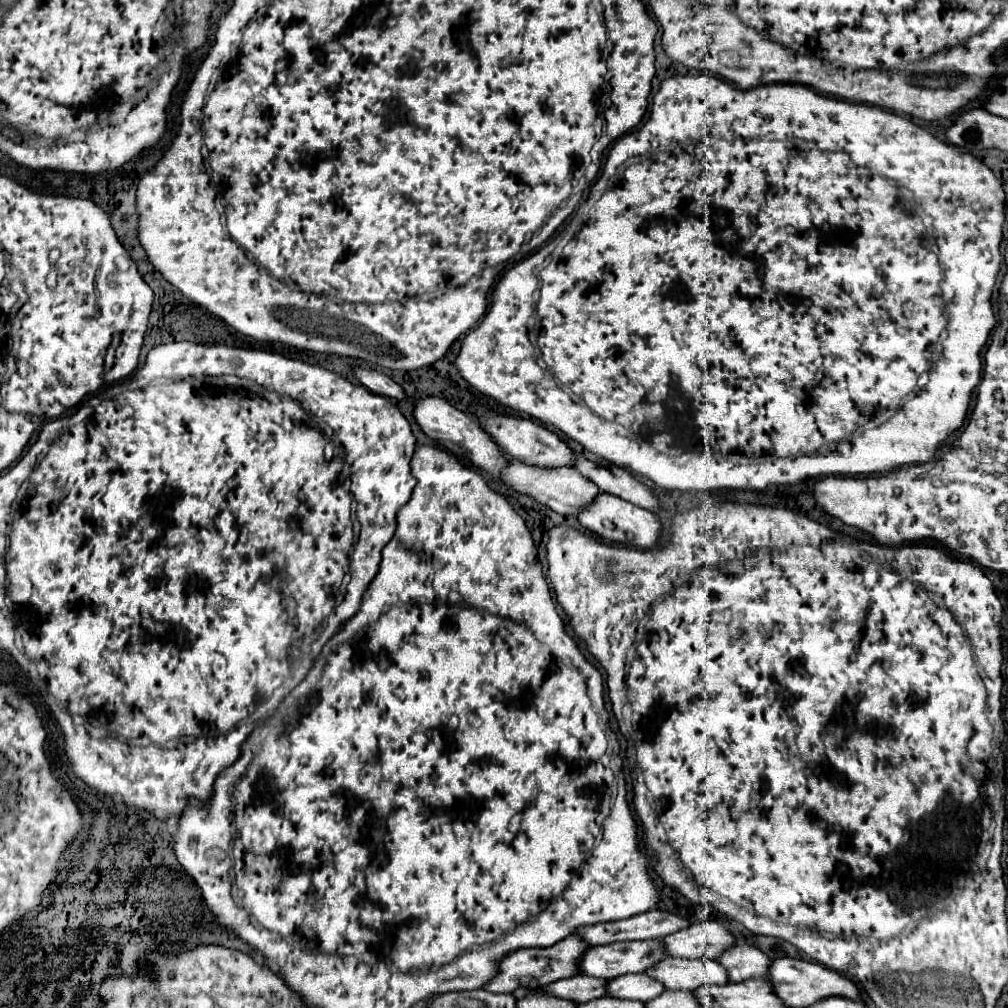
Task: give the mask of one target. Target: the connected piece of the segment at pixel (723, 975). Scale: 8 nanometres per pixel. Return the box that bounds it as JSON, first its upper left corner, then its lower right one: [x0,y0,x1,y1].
[647,956,729,990]

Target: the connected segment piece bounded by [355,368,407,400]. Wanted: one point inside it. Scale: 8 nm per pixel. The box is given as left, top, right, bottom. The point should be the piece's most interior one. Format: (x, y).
(375, 381)

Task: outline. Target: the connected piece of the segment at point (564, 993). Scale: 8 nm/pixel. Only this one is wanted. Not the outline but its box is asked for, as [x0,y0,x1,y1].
[543,974,605,1002]

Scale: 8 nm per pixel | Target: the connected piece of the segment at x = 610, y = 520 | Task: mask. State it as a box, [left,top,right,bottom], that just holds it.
[579,494,661,548]

